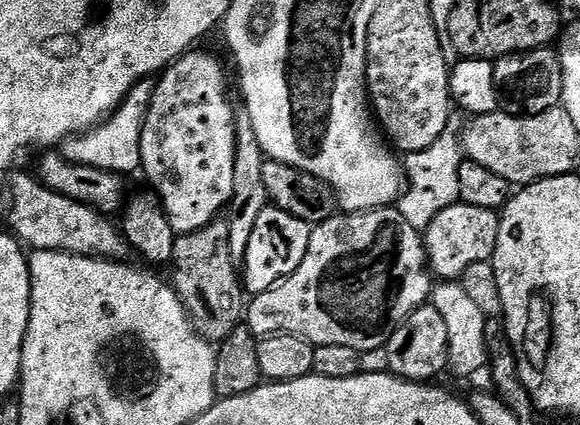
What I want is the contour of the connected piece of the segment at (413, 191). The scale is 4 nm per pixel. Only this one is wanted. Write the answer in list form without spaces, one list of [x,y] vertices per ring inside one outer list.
[[[453,116],[448,120],[447,128],[442,138],[438,138],[434,146],[420,152],[409,153],[404,160],[404,169],[408,189],[398,201],[400,213],[410,226],[423,232],[428,228],[444,209],[460,200],[458,190],[458,170],[464,161],[463,145],[461,140],[462,122],[459,117]]]

